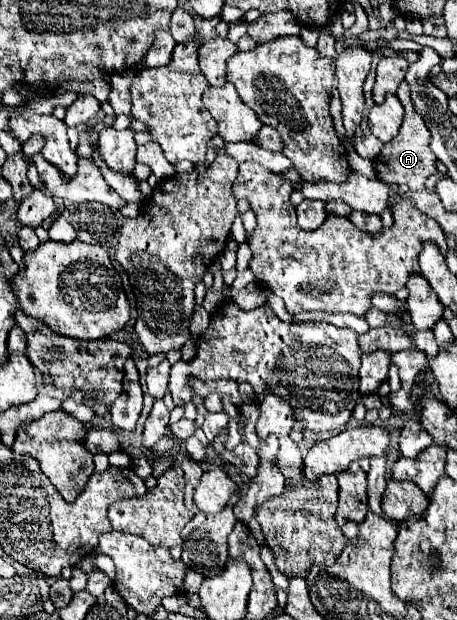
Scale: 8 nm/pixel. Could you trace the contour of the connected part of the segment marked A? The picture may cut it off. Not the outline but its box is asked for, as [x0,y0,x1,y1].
[374,82,438,190]

